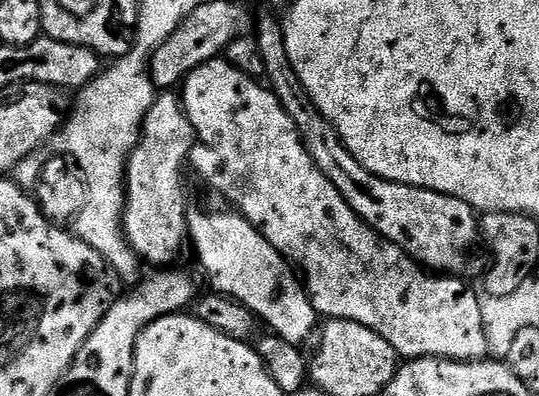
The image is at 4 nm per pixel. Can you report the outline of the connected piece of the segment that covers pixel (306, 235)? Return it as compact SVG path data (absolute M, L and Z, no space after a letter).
M218 58L211 61L210 64L204 64L195 70L191 70L191 74L180 85L179 97L194 130L195 141L191 153L191 168L193 166L194 170L201 175L202 182L215 195L222 196L229 203L226 205L232 206L240 212L247 222L251 222L258 228L263 234L263 238L267 238L267 242L271 242L271 246L275 246L275 250L279 250L286 260L300 269L303 273L305 291L309 293L309 301L313 303L317 313L330 320L354 320L371 330L375 330L375 334L387 338L387 342L391 342L391 346L397 352L398 357L404 358L406 361L416 360L422 356L435 356L439 360L464 362L467 360L484 360L490 355L487 334L484 333L479 296L476 296L465 285L468 283L464 279L444 274L434 274L426 270L399 246L385 240L374 228L367 226L357 217L355 210L351 210L351 206L347 206L347 202L343 202L343 194L339 194L339 190L335 190L335 186L331 186L331 182L327 182L327 178L319 170L319 166L315 166L311 154L307 154L307 150L295 130L295 122L291 122L287 110L283 110L283 106L279 106L279 98L275 98L272 88L266 86L260 79L235 70L235 66L231 66L228 60Z

